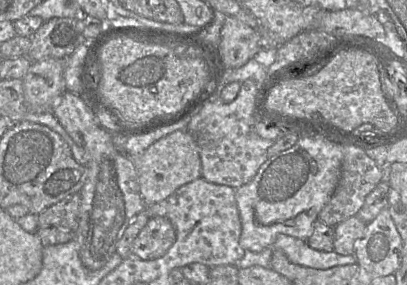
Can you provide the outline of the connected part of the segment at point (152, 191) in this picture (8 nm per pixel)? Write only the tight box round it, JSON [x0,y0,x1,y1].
[131,130,202,206]

